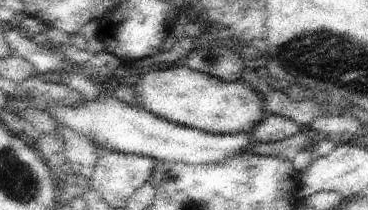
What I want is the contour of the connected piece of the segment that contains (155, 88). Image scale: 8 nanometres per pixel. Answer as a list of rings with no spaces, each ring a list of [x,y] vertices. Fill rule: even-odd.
[[[173,65],[140,75],[139,78],[133,85],[139,107],[167,121],[205,133],[225,135],[253,131],[253,127],[257,127],[261,119],[268,115],[261,95],[249,83],[241,80],[221,81],[187,65]]]

